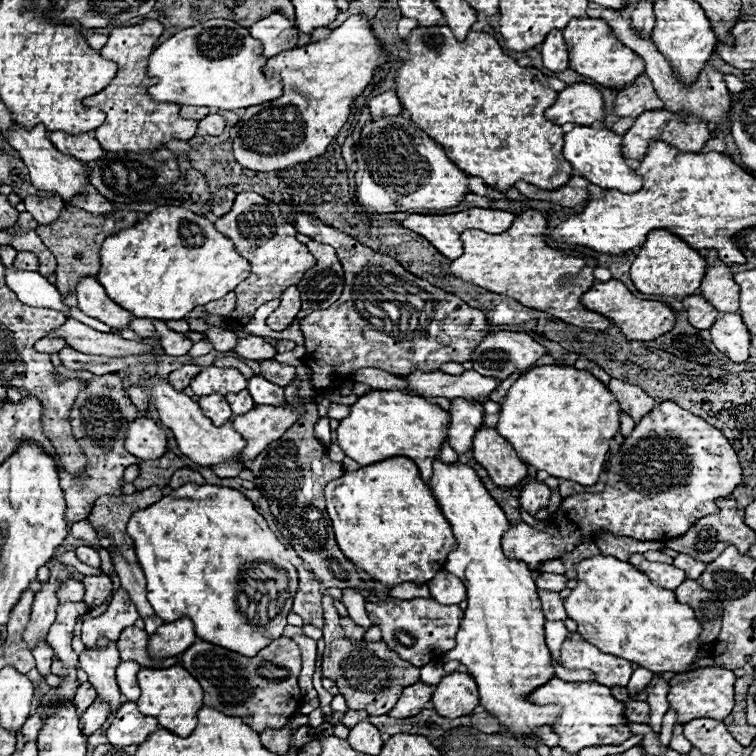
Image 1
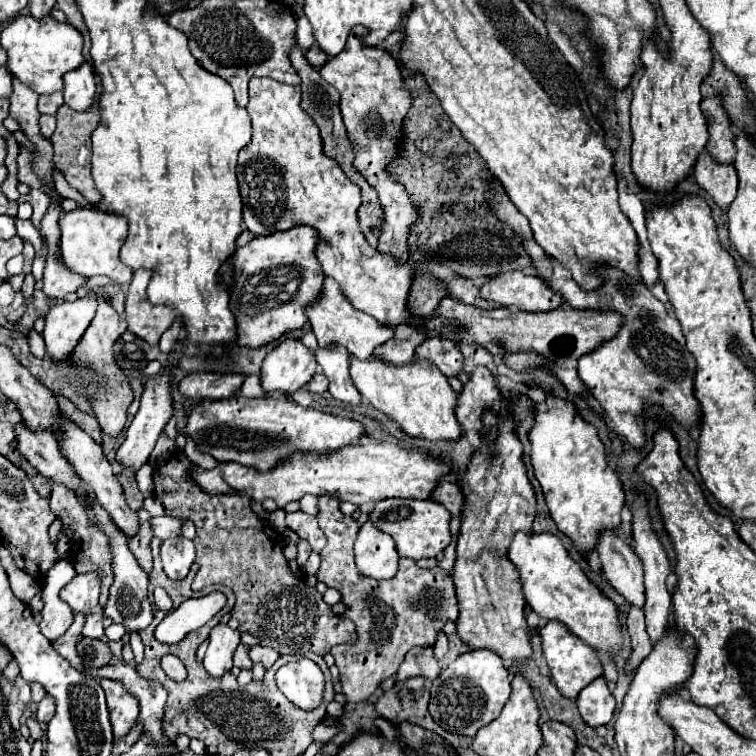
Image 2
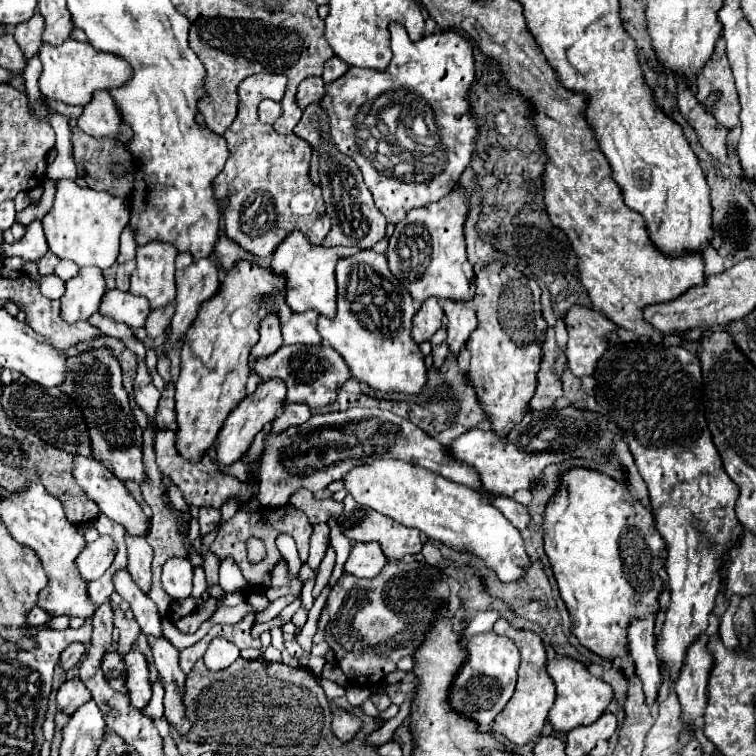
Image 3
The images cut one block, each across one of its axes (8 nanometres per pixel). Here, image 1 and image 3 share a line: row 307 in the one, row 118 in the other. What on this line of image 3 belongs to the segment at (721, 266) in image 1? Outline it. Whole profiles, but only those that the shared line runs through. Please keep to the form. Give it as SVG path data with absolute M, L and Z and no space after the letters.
M722 38L716 42L716 50L698 76L696 86L696 100L706 106L706 112L712 114L728 130L734 130L740 124L740 104Z

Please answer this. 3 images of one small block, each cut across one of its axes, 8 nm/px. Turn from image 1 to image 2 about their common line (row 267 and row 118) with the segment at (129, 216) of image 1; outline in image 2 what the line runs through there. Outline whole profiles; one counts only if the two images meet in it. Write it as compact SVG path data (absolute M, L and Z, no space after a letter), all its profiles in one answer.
M102 88L96 90L96 96L94 96L94 102L90 106L90 110L84 110L84 112L74 112L70 110L68 106L60 106L58 108L58 128L56 132L52 134L50 142L54 146L54 164L56 168L64 174L66 182L76 188L80 194L84 194L88 200L92 202L98 202L100 200L100 194L98 190L94 188L94 182L92 182L92 174L90 174L90 150L92 150L92 142L90 142L90 134L92 130L98 126L100 122L100 112L98 112L98 96L102 96Z

